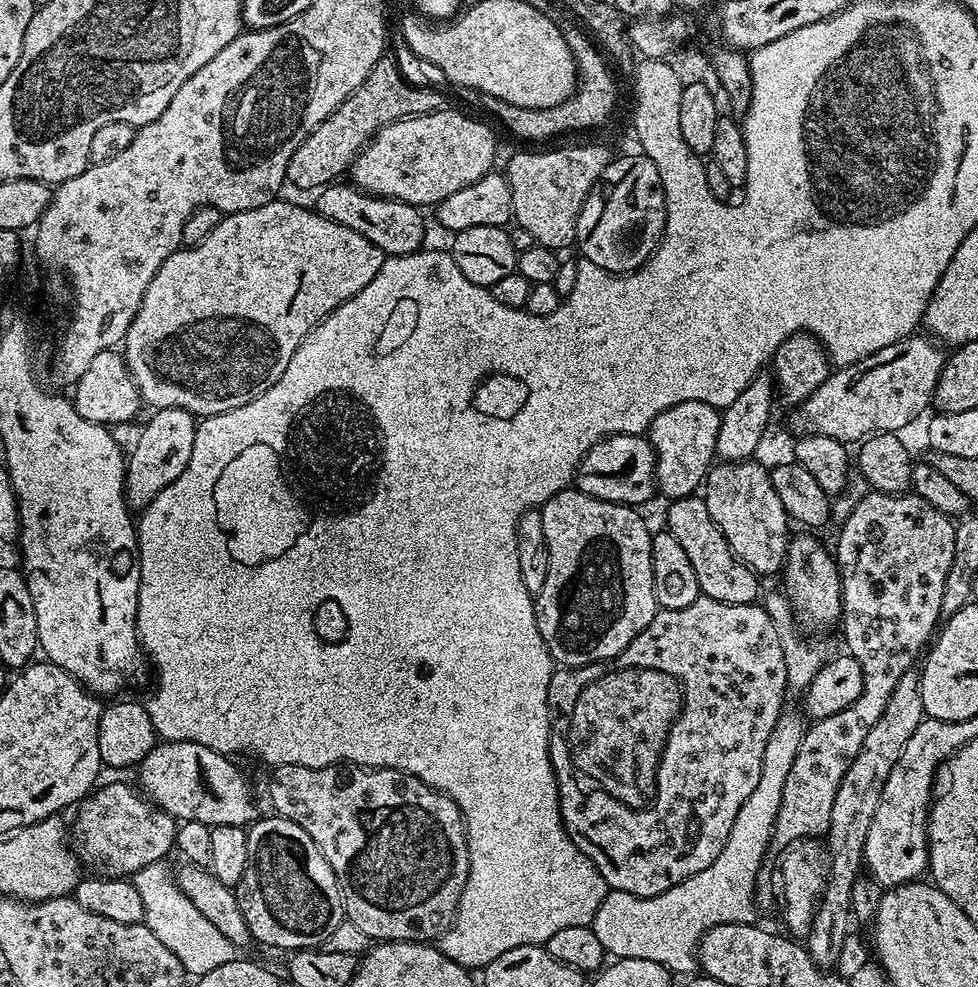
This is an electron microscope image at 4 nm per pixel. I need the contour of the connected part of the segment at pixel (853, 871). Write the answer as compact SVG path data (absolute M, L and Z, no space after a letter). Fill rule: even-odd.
M919 671L902 674L898 686L894 686L894 694L890 694L890 702L886 702L882 718L878 718L870 734L866 734L862 750L858 750L854 762L850 762L850 770L846 770L846 778L842 778L842 786L838 786L826 833L827 880L806 937L810 958L819 968L828 970L840 961L843 940L850 932L848 924L853 923L850 890L854 890L856 877L862 872L866 833L870 830L870 822L874 822L874 810L878 810L882 786L886 786L886 778L890 778L890 770L894 770L902 746L910 742L910 734L914 734L925 719Z

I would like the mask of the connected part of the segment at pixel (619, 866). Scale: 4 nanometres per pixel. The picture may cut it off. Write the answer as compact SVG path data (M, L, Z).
M702 594L697 600L690 602L690 606L657 610L650 626L646 626L646 630L642 630L642 634L638 634L634 642L630 642L630 646L626 646L626 650L622 650L622 654L616 656L614 664L616 668L649 668L665 674L674 674L680 676L684 684L688 684L688 716L678 716L680 720L684 720L684 724L676 724L676 732L672 731L672 740L668 740L668 752L664 752L664 768L660 768L660 800L656 800L656 812L648 812L648 816L637 818L629 815L628 810L620 807L615 801L608 800L608 796L596 796L596 800L592 800L592 796L580 796L580 792L576 792L576 784L568 784L568 756L564 756L564 716L568 715L568 708L574 707L574 702L578 702L578 694L582 694L582 690L586 690L590 682L604 675L606 671L604 664L587 664L581 668L561 667L553 671L548 691L548 715L552 721L548 753L552 759L552 768L556 771L556 785L560 791L560 817L574 846L578 846L578 850L582 850L582 854L586 854L586 858L594 862L594 866L602 874L605 885L609 889L625 891L638 897L654 896L690 878L690 874L698 874L698 870L706 870L706 866L710 866L710 862L714 862L714 858L722 854L722 846L726 846L726 838L730 838L730 830L734 827L734 818L738 818L738 810L742 802L746 802L746 798L750 798L751 792L754 791L754 786L758 786L758 778L762 778L762 754L766 754L766 742L770 738L770 730L774 730L781 723L780 711L784 708L784 692L789 691L784 644L780 640L780 631L774 626L770 614L759 603L723 604Z

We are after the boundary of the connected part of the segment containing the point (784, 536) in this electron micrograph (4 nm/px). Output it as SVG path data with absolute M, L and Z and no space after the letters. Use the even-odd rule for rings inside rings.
M717 463L708 469L702 495L710 518L714 518L718 530L722 530L733 554L764 577L783 569L790 539L790 517L771 485L769 469L754 463Z

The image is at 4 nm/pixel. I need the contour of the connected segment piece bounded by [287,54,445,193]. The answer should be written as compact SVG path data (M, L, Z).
M385 54L374 70L366 74L366 82L362 82L362 86L358 86L358 90L354 90L354 94L350 94L346 102L342 102L342 106L338 106L330 118L316 127L306 142L294 150L294 154L290 154L287 183L311 193L339 181L343 177L340 175L343 172L345 175L351 169L358 153L386 126L408 116L424 116L428 112L441 111L445 107L442 92L435 87L413 87L408 84L393 57Z

